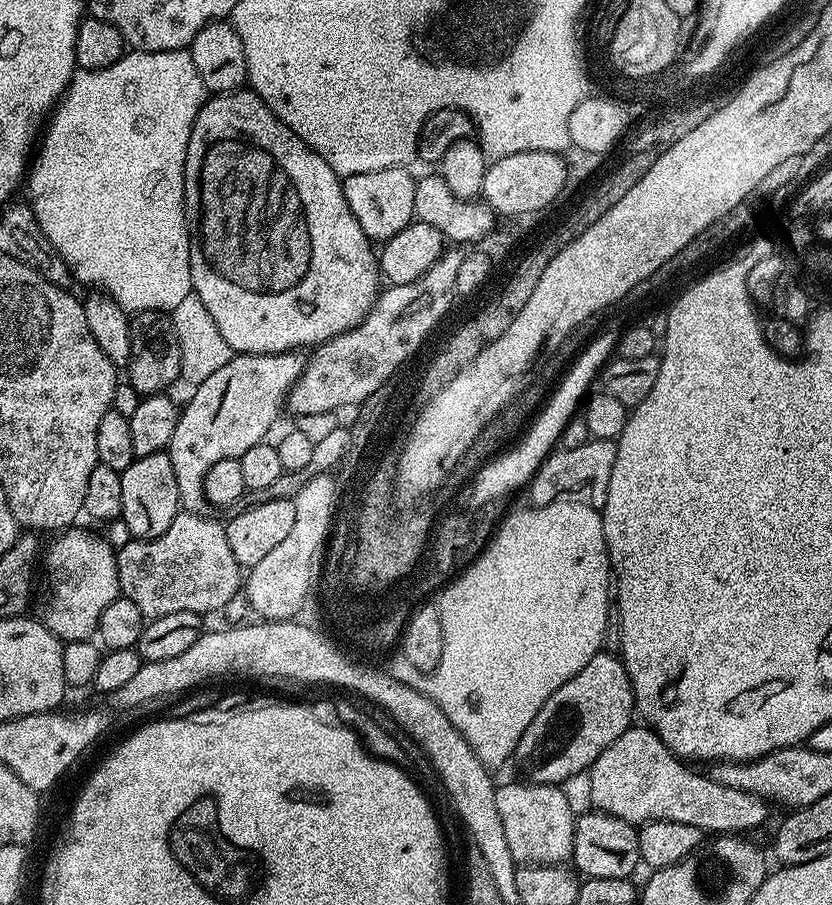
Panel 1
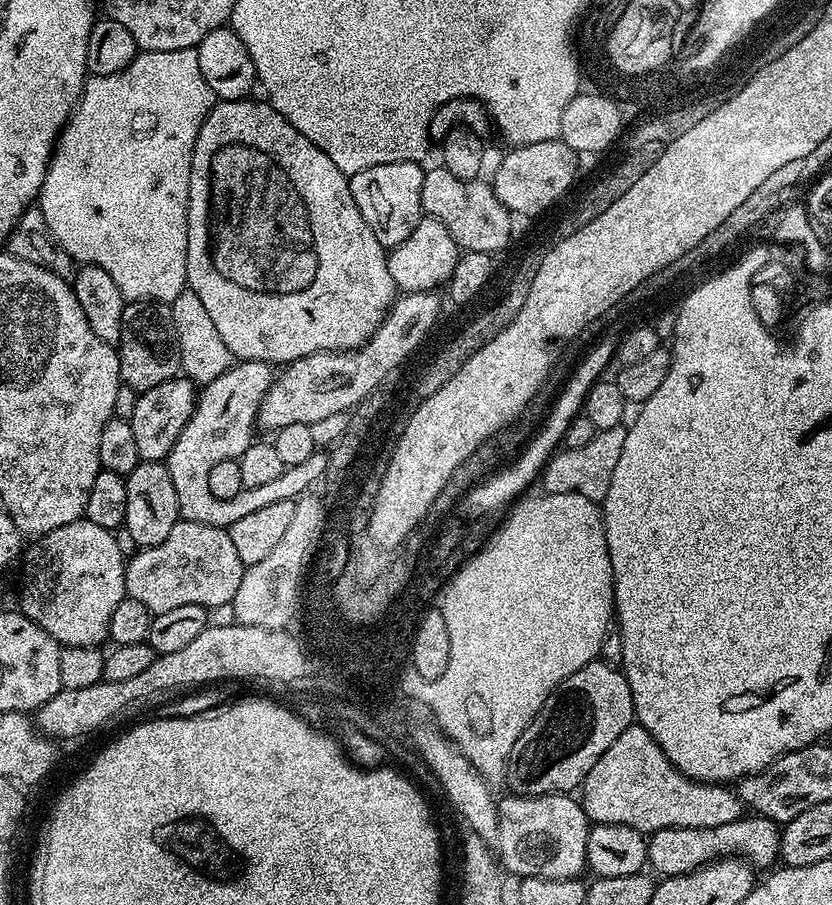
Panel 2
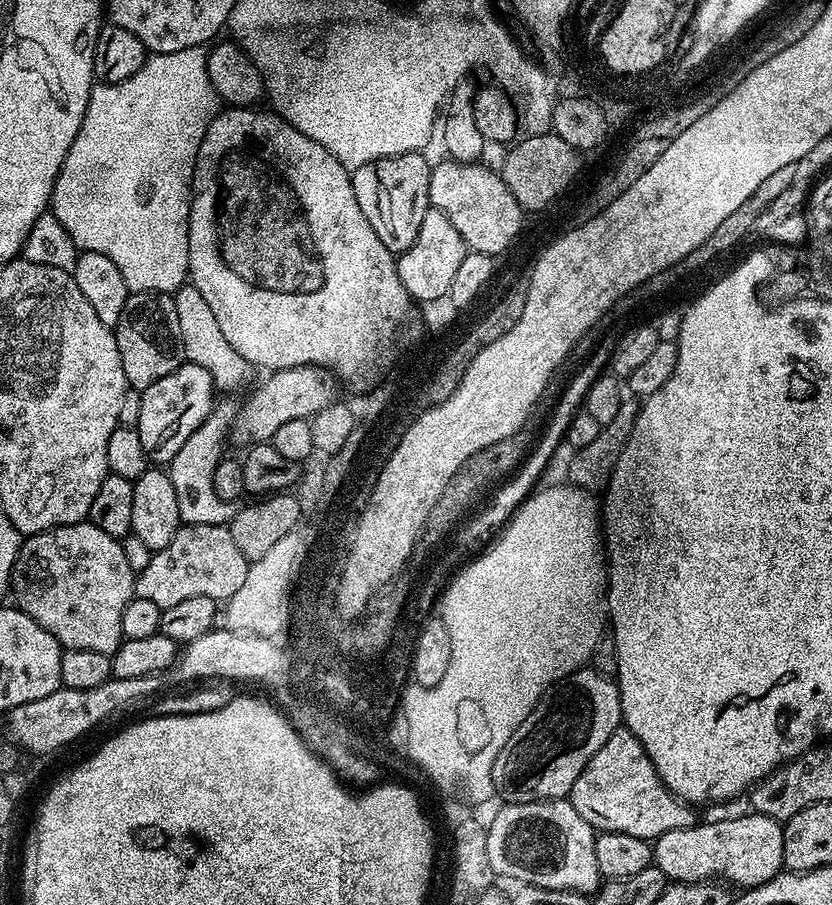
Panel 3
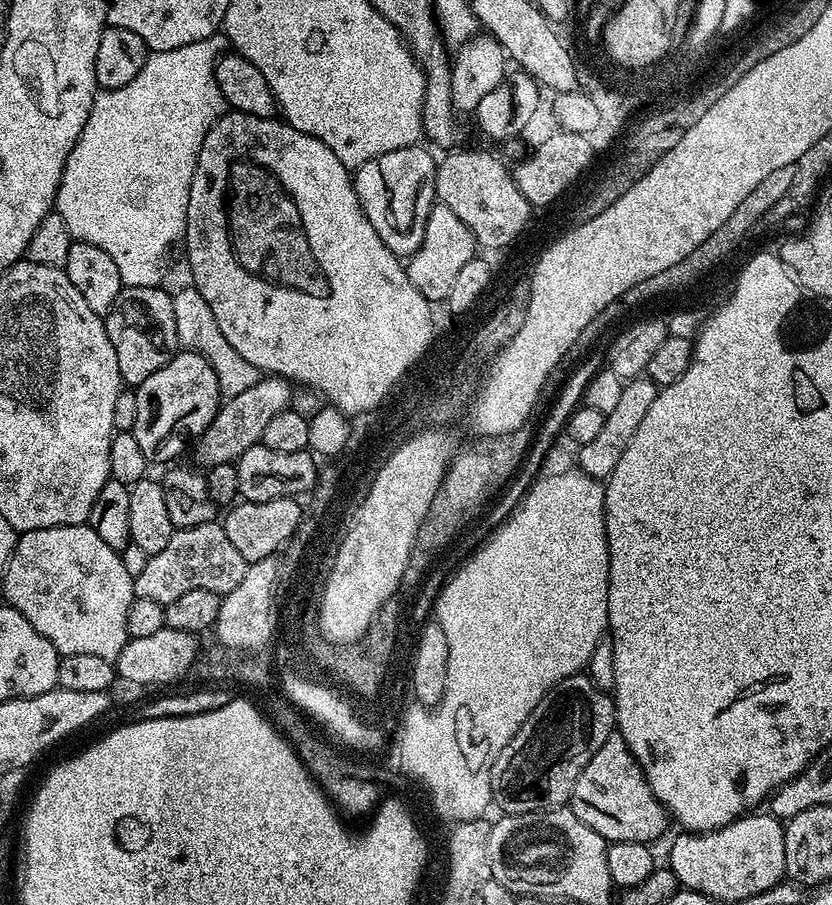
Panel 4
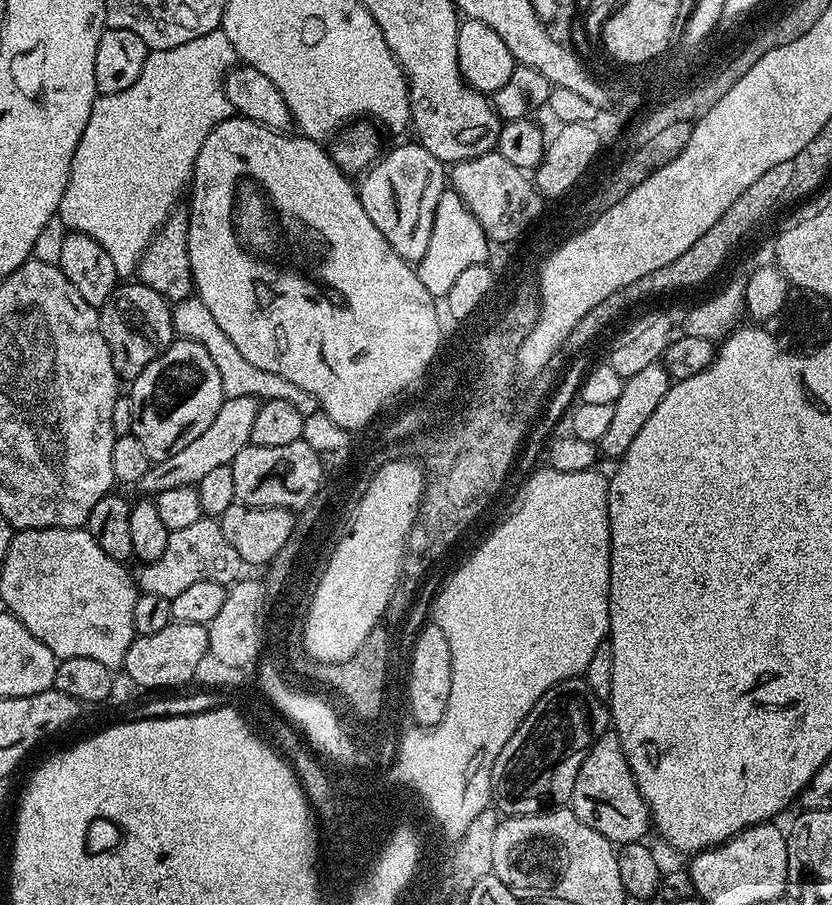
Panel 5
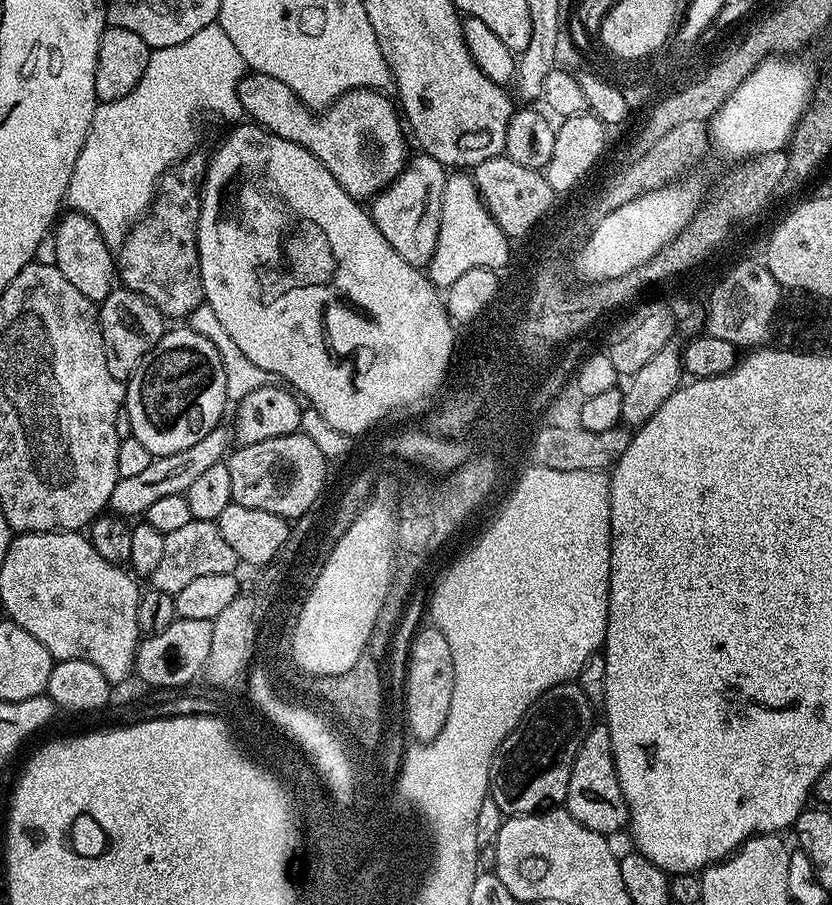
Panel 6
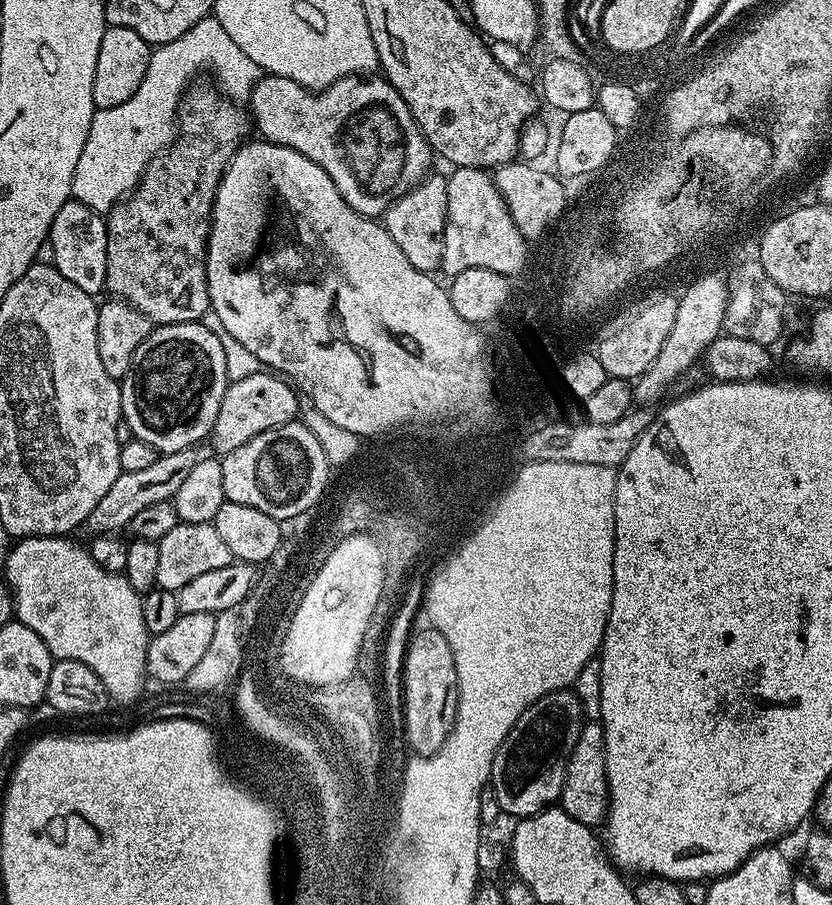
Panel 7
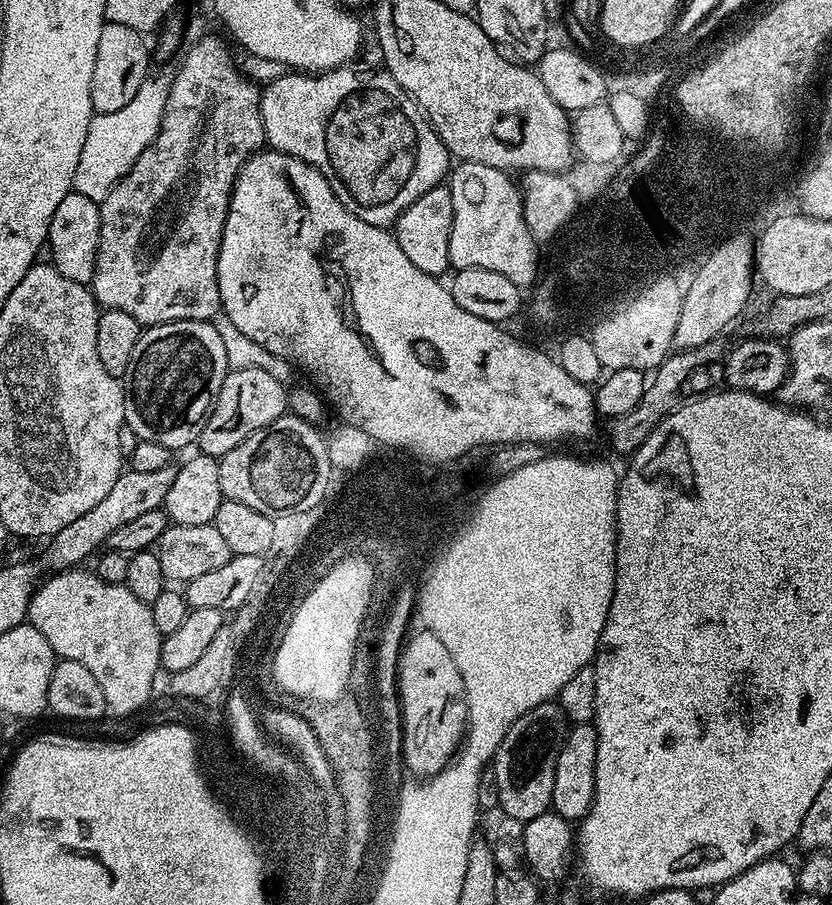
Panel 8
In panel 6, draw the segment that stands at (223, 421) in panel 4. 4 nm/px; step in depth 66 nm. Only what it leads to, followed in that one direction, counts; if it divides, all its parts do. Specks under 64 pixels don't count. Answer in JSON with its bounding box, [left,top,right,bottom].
[108,422,233,518]

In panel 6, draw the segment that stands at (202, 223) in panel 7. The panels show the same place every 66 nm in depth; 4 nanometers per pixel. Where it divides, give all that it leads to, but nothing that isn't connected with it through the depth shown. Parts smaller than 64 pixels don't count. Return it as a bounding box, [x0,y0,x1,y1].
[114,150,206,318]

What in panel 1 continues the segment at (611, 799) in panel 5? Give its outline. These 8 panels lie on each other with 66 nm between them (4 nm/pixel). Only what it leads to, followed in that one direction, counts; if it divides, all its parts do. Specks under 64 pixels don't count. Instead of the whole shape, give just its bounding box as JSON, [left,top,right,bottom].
[587,726,769,834]

